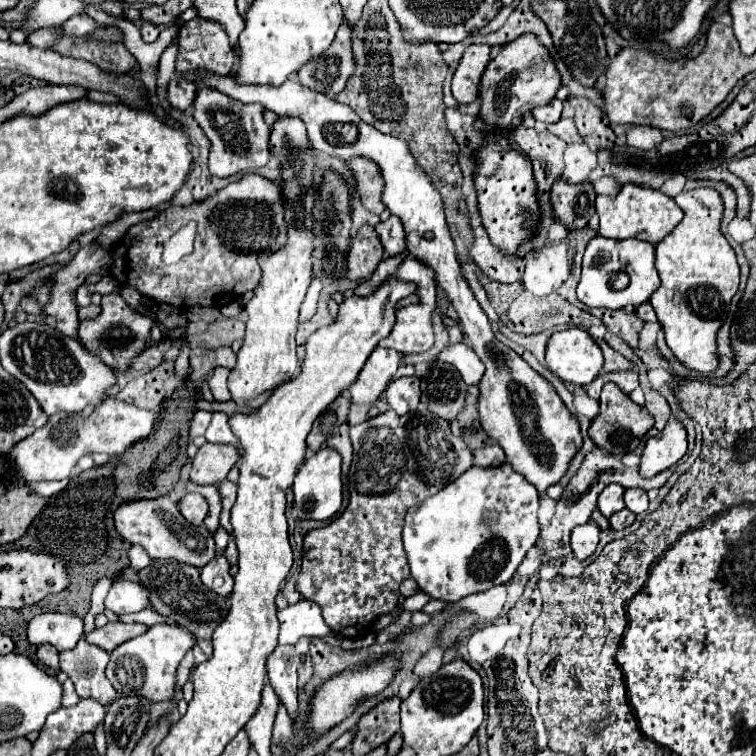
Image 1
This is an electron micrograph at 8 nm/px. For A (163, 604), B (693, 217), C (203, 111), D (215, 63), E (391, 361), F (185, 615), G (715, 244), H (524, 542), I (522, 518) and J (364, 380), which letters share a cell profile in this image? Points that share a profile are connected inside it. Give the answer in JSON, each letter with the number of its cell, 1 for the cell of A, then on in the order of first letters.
{"A":1,"B":2,"C":3,"D":4,"E":5,"F":1,"G":2,"H":6,"I":6,"J":5}

